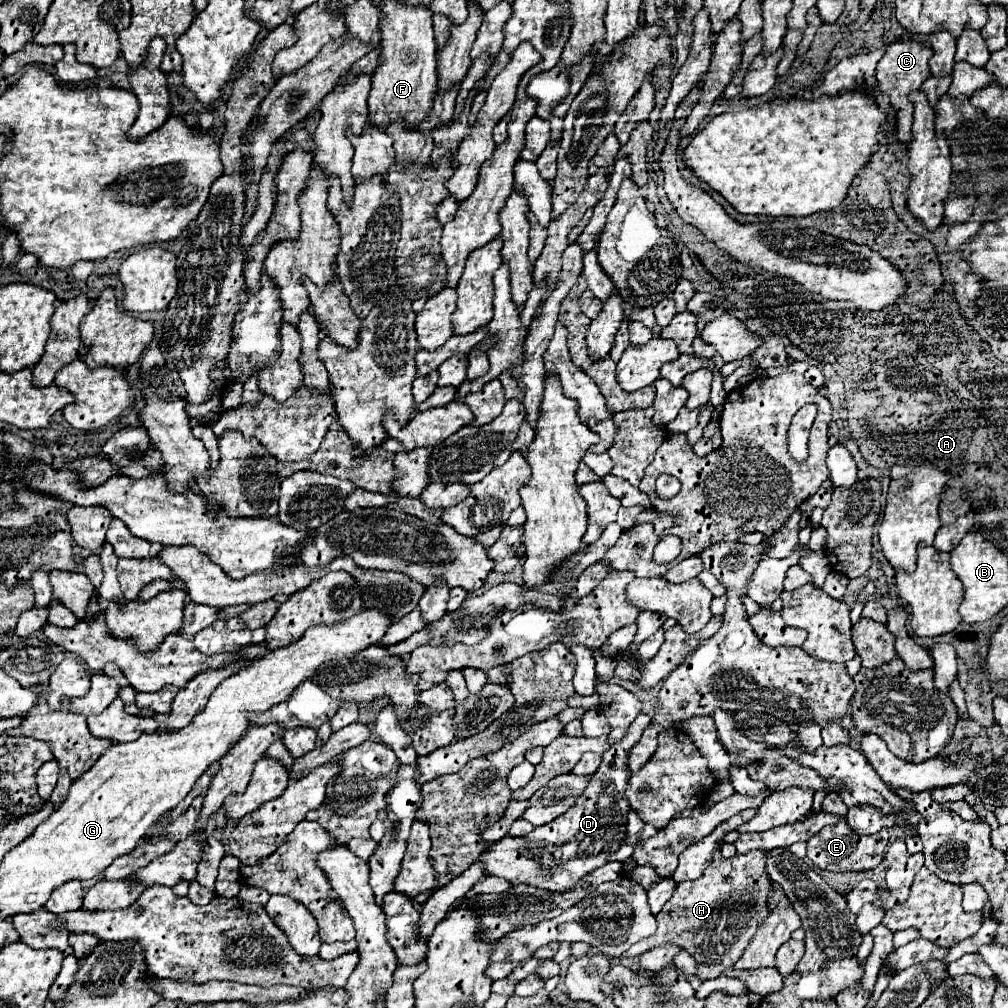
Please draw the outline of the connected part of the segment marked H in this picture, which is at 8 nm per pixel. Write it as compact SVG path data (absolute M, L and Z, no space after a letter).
M717 845L715 857L705 873L695 881L679 883L673 897L663 905L657 915L657 933L635 943L623 959L637 957L661 943L675 943L699 959L697 977L701 981L719 977L725 967L735 965L735 961L745 953L757 927L769 915L767 901L773 893L773 881L765 869L767 855L767 851L749 851L725 859L721 855L721 845Z

